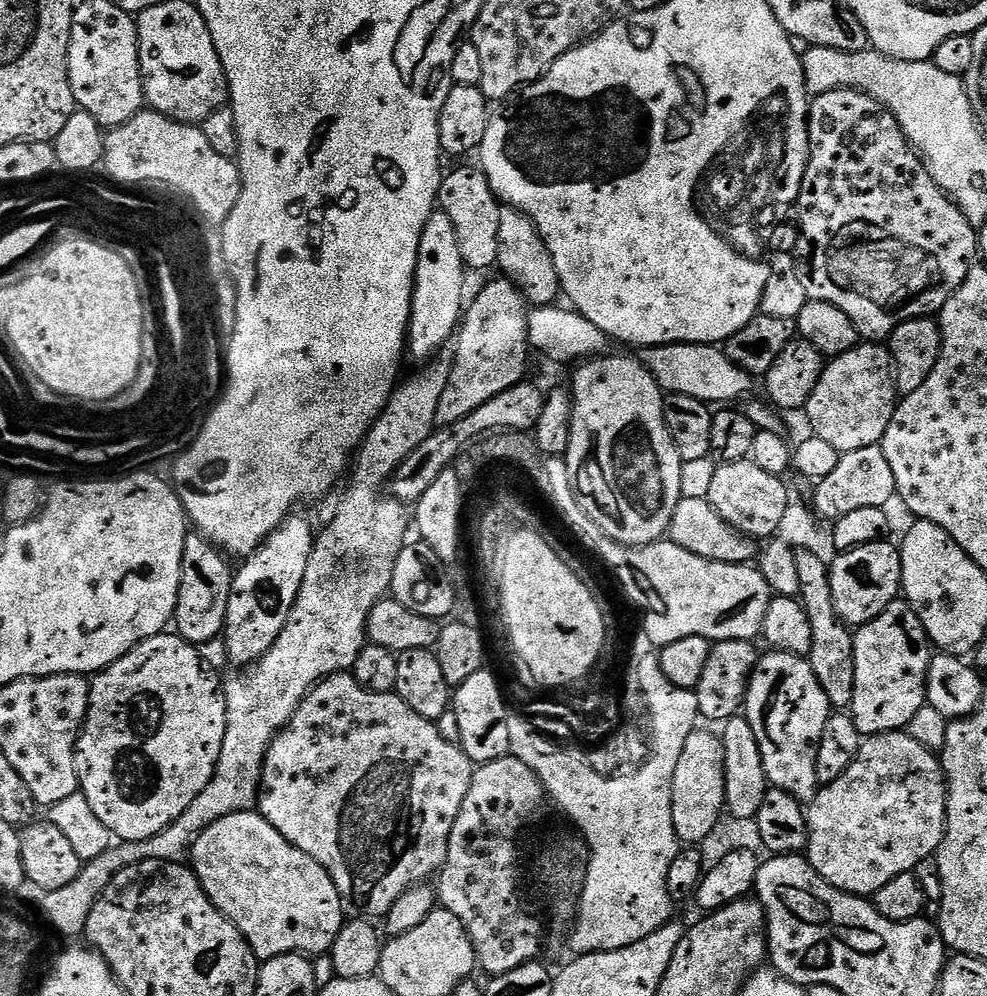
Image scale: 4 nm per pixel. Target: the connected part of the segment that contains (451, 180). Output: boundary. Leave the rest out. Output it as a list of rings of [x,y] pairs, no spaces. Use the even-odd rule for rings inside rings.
[[[479,167],[456,168],[449,176],[447,173],[441,179],[438,208],[439,211],[446,214],[446,218],[450,218],[450,222],[454,226],[454,234],[458,234],[458,251],[462,253],[462,262],[465,269],[477,268],[478,271],[484,272],[487,268],[495,269],[497,267],[498,222],[500,221],[501,207],[500,201],[496,199],[495,194],[492,192],[490,182],[484,177],[483,171]]]

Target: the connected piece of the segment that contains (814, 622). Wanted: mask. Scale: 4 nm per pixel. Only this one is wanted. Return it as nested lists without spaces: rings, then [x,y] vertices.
[[[803,550],[797,551],[794,563],[798,565],[798,586],[800,595],[798,597],[806,610],[806,618],[810,618],[810,634],[812,645],[807,654],[807,661],[811,664],[814,674],[818,678],[818,686],[826,690],[826,698],[832,703],[833,709],[844,710],[849,707],[854,698],[854,632],[851,627],[840,619],[835,610],[834,595],[831,594],[831,574],[826,562],[822,562],[817,555]]]

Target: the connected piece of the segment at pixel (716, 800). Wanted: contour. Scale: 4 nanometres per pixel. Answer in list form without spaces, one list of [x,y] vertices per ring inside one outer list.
[[[704,726],[697,727],[682,746],[682,755],[678,757],[678,767],[674,769],[672,779],[674,830],[681,845],[700,846],[721,816],[725,815],[725,774],[726,754],[723,739],[717,733],[708,732]]]

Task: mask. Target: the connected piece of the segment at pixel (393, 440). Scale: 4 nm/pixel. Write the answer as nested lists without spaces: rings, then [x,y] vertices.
[[[428,362],[423,365],[424,368],[421,370],[417,376],[412,376],[408,381],[405,379],[403,383],[397,387],[396,391],[393,392],[392,396],[388,399],[388,404],[382,410],[382,414],[378,419],[372,424],[372,429],[368,431],[368,436],[365,438],[364,443],[360,445],[358,451],[354,456],[354,468],[356,464],[356,473],[353,474],[352,480],[353,484],[349,486],[348,493],[344,496],[344,501],[342,501],[341,496],[338,494],[339,491],[333,490],[327,495],[320,498],[317,503],[318,510],[316,512],[318,518],[316,517],[317,523],[319,522],[325,526],[324,529],[319,529],[318,535],[315,537],[314,543],[312,545],[312,553],[310,554],[310,566],[306,566],[306,578],[302,578],[302,590],[298,590],[298,598],[294,602],[294,606],[290,610],[290,618],[286,622],[286,626],[282,630],[282,634],[278,634],[278,638],[274,642],[274,646],[270,646],[270,650],[263,656],[262,659],[255,661],[251,666],[245,667],[237,676],[232,676],[223,681],[224,686],[224,697],[226,698],[226,738],[222,738],[222,754],[218,754],[218,766],[214,770],[214,778],[210,778],[210,783],[206,786],[206,790],[202,790],[202,794],[198,794],[198,798],[194,798],[194,802],[190,802],[190,806],[186,806],[186,810],[176,821],[170,826],[166,826],[166,830],[162,830],[158,834],[154,834],[154,838],[149,840],[143,840],[142,842],[130,842],[129,844],[120,842],[115,846],[117,848],[108,848],[111,844],[114,844],[114,837],[110,830],[106,830],[106,825],[97,818],[94,814],[94,809],[90,806],[90,802],[86,802],[86,798],[82,793],[76,791],[74,794],[70,794],[70,798],[62,798],[62,802],[51,805],[47,809],[48,814],[46,814],[46,820],[52,823],[54,826],[58,826],[64,837],[67,837],[67,841],[71,843],[71,847],[78,854],[78,858],[83,862],[87,862],[83,865],[81,872],[68,886],[63,886],[60,890],[54,890],[53,892],[43,893],[42,899],[44,899],[44,916],[46,919],[52,923],[52,928],[56,932],[61,932],[64,936],[78,936],[78,938],[84,936],[84,927],[86,922],[90,918],[90,910],[94,910],[94,906],[98,901],[104,896],[104,891],[106,886],[110,886],[110,882],[122,871],[124,868],[129,868],[134,866],[138,862],[143,860],[161,860],[162,862],[174,862],[175,864],[187,861],[189,859],[192,844],[194,841],[203,834],[208,827],[214,822],[218,822],[222,818],[226,818],[230,814],[238,814],[239,812],[250,812],[257,807],[260,798],[260,779],[262,778],[262,766],[264,765],[264,759],[268,753],[268,748],[272,745],[272,740],[275,736],[279,735],[283,731],[284,727],[290,722],[292,715],[298,706],[302,702],[302,698],[306,698],[306,694],[310,691],[313,686],[320,680],[323,680],[326,676],[333,676],[336,672],[346,672],[351,670],[354,666],[354,662],[358,658],[358,654],[364,648],[366,643],[366,633],[368,630],[368,612],[374,608],[376,603],[382,599],[385,599],[389,595],[392,586],[392,575],[394,574],[394,562],[398,558],[398,554],[403,550],[406,541],[409,539],[408,528],[410,532],[410,512],[409,509],[401,502],[401,500],[396,499],[395,496],[389,494],[387,491],[384,492],[380,487],[387,485],[392,479],[392,475],[398,470],[398,466],[402,466],[404,459],[409,456],[414,450],[418,450],[418,446],[422,446],[422,442],[426,442],[426,438],[430,438],[430,434],[435,432],[438,425],[436,423],[436,415],[438,414],[438,402],[442,399],[442,390],[446,390],[446,382],[448,381],[448,369],[449,365],[436,364],[437,362]]]

